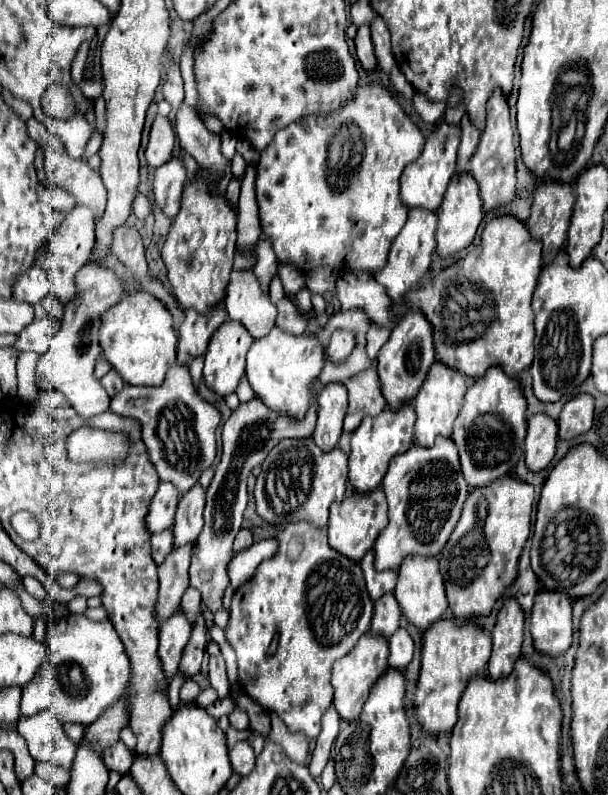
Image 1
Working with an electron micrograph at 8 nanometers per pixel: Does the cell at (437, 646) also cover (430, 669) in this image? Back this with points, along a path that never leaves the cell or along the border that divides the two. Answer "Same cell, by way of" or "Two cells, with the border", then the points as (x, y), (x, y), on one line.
Same cell, by way of (428, 654)

